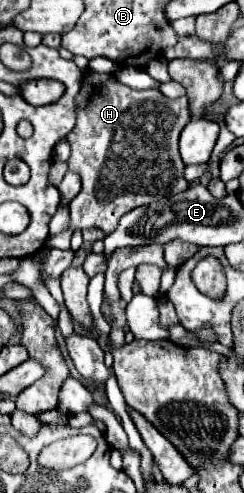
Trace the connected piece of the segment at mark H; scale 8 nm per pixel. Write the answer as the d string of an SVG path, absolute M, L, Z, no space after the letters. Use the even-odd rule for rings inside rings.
M87 73L77 95L77 125L67 135L71 145L69 169L77 171L83 179L83 187L79 195L69 203L69 227L57 235L47 239L49 247L55 249L69 249L69 241L75 229L101 229L103 233L111 233L117 227L121 215L137 205L147 205L149 201L159 201L159 197L181 193L189 187L183 179L183 161L179 155L179 133L191 121L187 99L167 99L155 89L135 91L121 85L111 75Z

